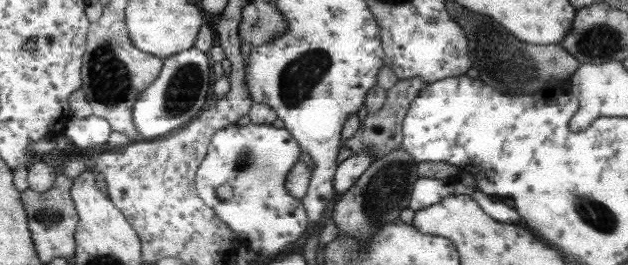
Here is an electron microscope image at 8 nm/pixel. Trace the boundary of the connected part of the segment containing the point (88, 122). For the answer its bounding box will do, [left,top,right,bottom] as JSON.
[64,113,112,149]

